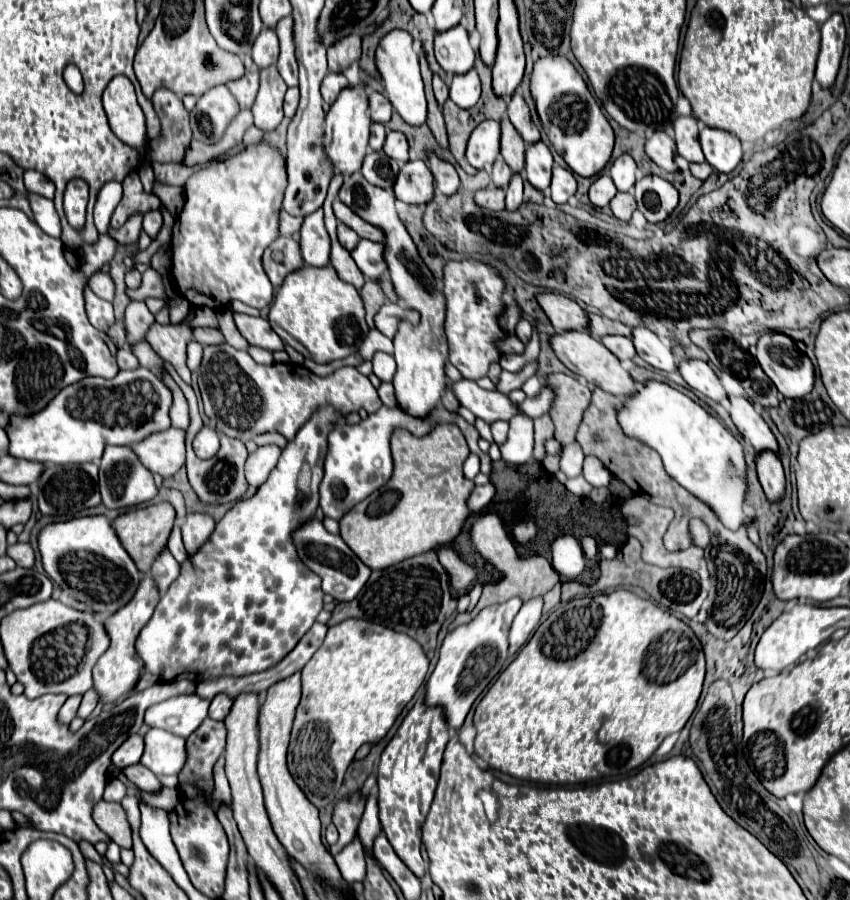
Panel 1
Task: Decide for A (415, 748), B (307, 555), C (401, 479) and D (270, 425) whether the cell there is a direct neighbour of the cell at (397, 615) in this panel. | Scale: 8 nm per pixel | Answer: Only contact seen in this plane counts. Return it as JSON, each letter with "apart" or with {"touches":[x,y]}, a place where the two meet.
{"A":"apart","B":{"touches":[359,590]},"C":{"touches":[404,559]},"D":"apart"}

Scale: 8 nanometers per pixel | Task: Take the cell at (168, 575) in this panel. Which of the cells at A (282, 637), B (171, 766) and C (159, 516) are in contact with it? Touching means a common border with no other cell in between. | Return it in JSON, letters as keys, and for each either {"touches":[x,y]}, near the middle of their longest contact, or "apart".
{"A":{"touches":[173,580]},"B":"apart","C":{"touches":[155,560]}}

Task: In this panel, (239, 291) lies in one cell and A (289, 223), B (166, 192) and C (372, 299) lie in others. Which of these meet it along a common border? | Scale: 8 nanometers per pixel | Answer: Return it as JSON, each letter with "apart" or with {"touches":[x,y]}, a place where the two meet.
{"A":{"touches":[279,222]},"B":{"touches":[183,202]},"C":"apart"}

